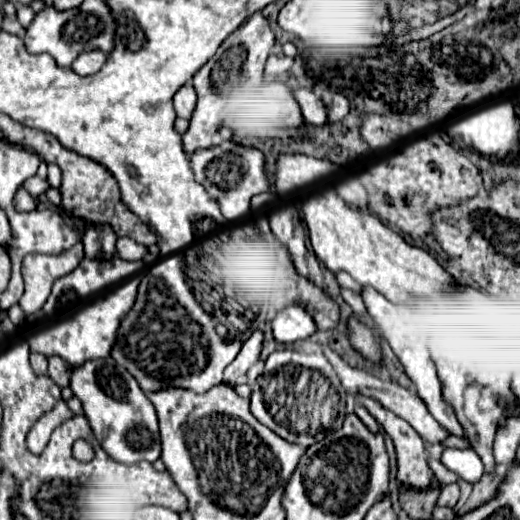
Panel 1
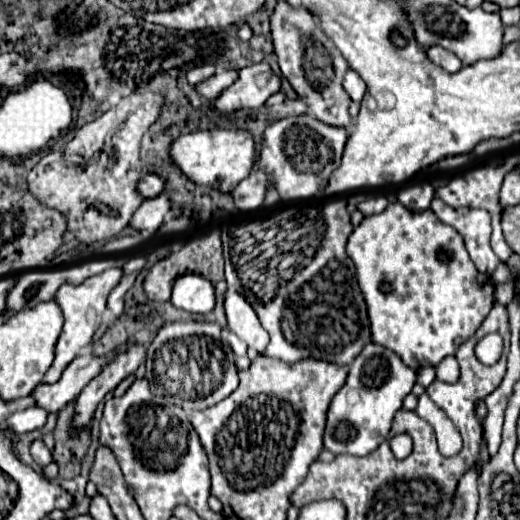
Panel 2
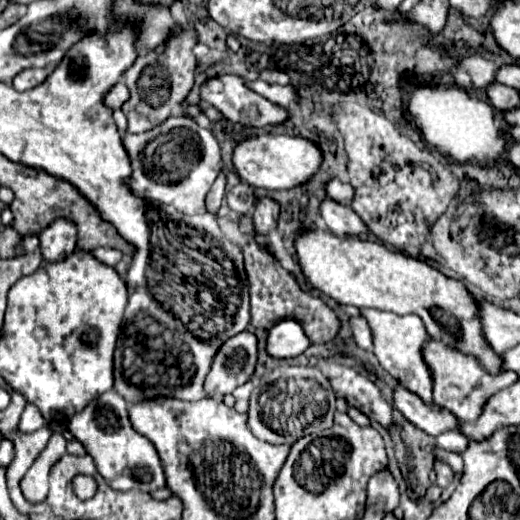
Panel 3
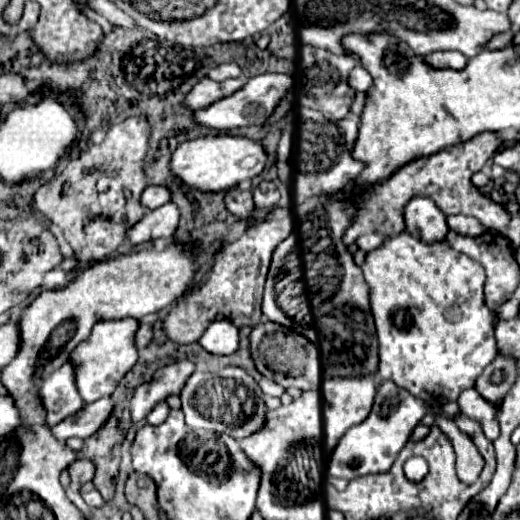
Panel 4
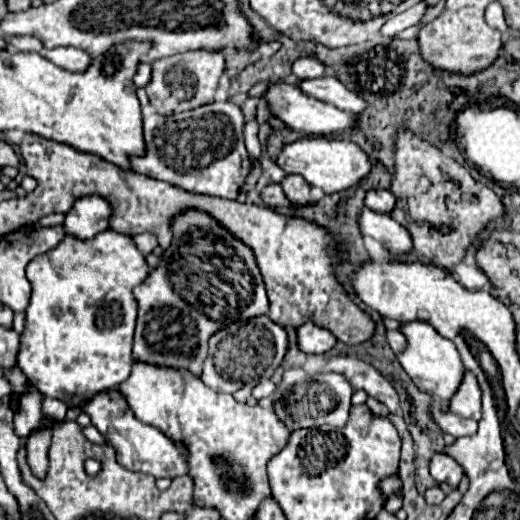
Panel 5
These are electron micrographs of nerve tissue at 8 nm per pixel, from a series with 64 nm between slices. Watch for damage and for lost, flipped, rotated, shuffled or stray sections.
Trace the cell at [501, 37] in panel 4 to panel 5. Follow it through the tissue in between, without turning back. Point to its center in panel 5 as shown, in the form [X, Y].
[25, 44]

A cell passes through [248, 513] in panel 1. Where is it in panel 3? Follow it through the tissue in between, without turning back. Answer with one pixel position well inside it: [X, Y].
[195, 440]

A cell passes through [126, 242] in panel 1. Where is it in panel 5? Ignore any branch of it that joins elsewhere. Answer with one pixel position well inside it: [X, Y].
[147, 243]

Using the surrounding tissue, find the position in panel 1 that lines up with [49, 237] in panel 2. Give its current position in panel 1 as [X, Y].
[460, 243]

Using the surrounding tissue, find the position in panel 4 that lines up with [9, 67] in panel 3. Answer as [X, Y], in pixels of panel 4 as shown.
[467, 47]

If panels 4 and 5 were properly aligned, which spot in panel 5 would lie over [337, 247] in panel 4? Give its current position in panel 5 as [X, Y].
[168, 247]

